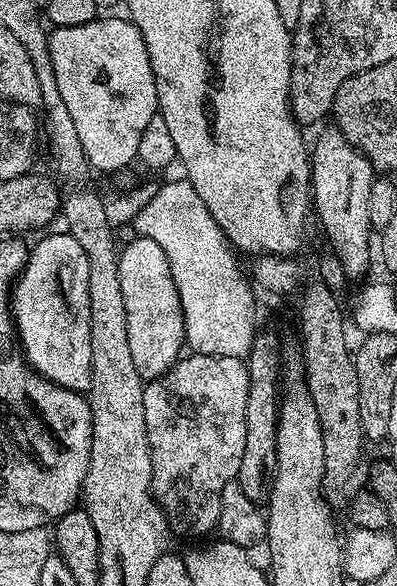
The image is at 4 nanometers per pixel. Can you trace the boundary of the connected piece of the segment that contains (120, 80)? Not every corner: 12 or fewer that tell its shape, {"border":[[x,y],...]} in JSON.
{"border":[[125,17],[48,37],[87,163],[120,170],[159,113]]}

